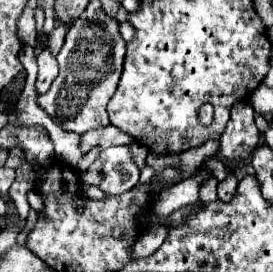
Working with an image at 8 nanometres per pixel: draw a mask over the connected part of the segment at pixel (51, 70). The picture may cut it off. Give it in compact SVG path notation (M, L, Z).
M42 50L38 56L38 76L36 76L36 92L38 94L46 94L50 90L50 84L54 82L56 74L58 74L58 66L56 66L56 58L48 56L48 50Z

